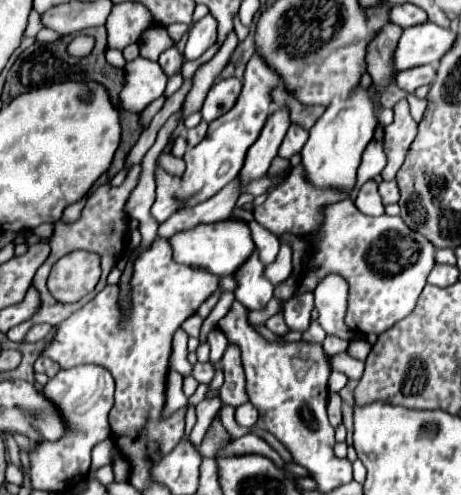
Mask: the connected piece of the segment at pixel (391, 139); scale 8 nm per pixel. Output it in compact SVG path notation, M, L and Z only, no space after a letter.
M400 100L394 106L394 122L386 126L386 136L384 136L384 150L388 156L388 164L382 170L384 180L394 180L400 162L404 162L404 156L418 132L418 124L412 120L408 102Z

